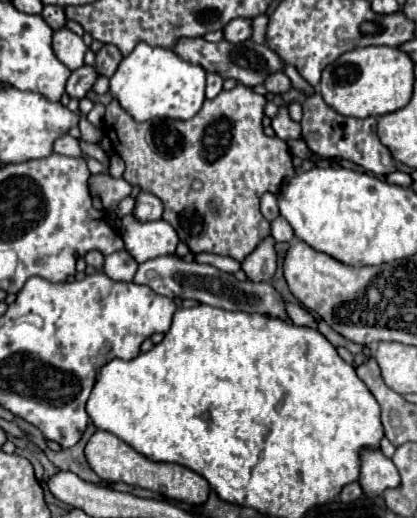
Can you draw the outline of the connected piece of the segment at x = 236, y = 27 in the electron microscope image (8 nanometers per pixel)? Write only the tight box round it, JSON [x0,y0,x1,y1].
[224,19,252,43]

